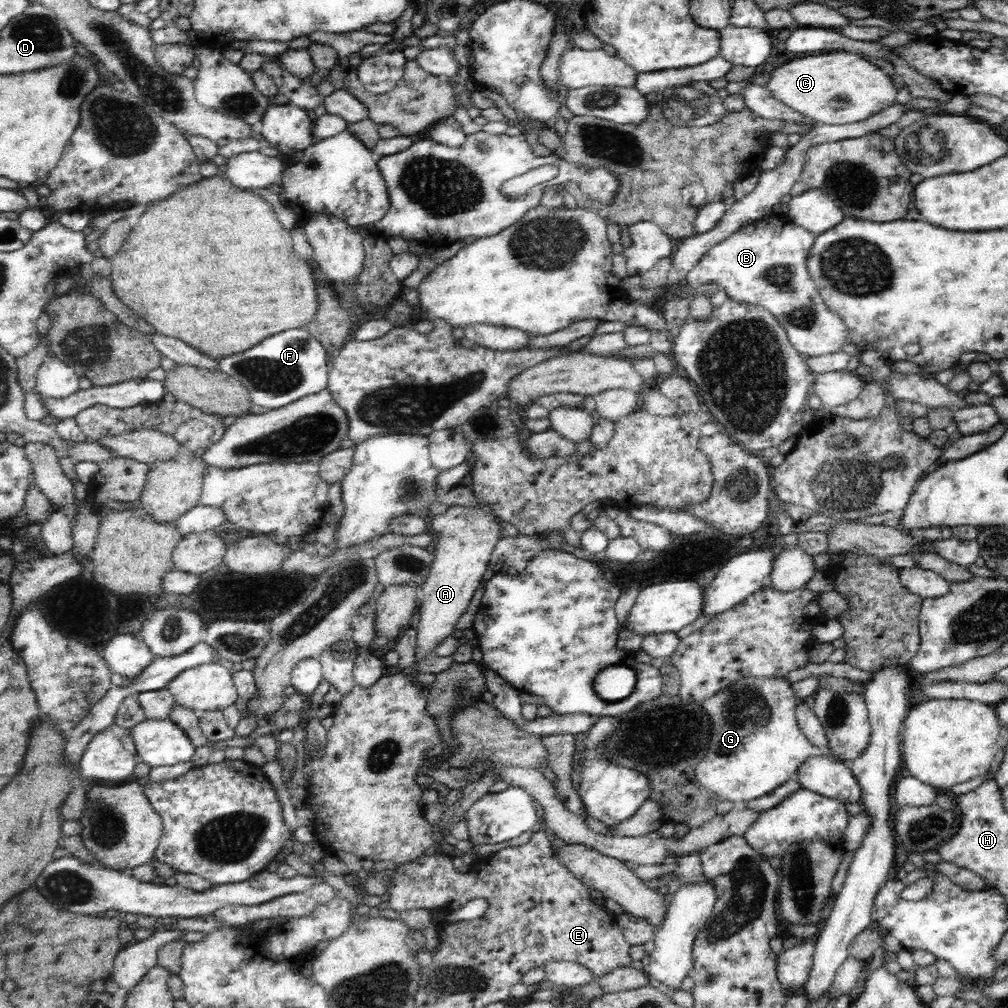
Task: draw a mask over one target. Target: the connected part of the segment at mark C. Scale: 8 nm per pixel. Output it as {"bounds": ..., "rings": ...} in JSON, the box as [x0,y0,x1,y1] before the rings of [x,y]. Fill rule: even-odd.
{"bounds":[767,51,898,125],"rings":[[[832,51],[799,58],[773,69],[767,89],[800,115],[814,123],[829,125],[861,122],[892,106],[898,91],[890,77],[877,65],[856,53]]]}

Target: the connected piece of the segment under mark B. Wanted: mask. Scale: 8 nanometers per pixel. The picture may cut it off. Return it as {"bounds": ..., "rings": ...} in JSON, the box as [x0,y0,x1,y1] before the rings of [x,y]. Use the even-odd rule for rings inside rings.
{"bounds":[687,214,850,358],"rings":[[[768,214],[712,246],[692,267],[687,283],[694,289],[700,284],[716,282],[728,299],[764,307],[776,316],[792,347],[806,358],[840,352],[844,345],[850,344],[850,328],[841,315],[830,311],[810,278],[807,262],[815,237],[789,216]]]}

